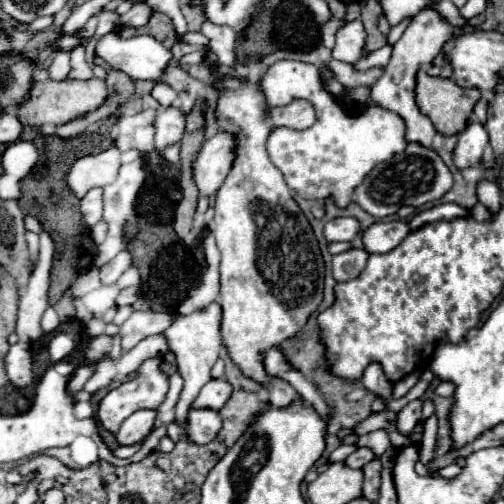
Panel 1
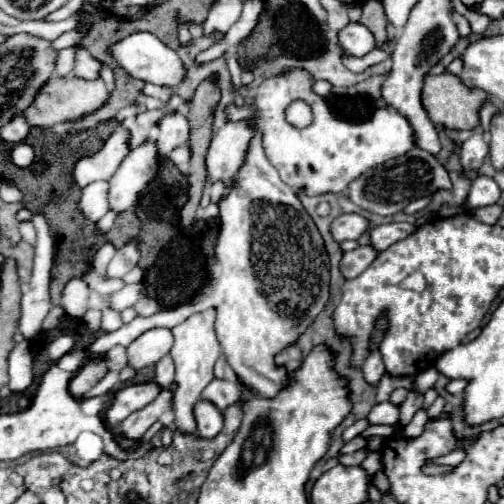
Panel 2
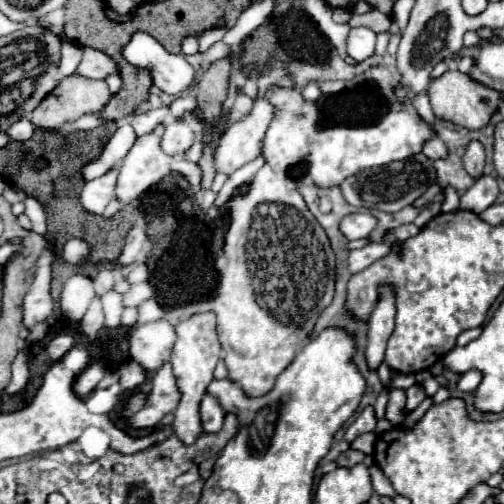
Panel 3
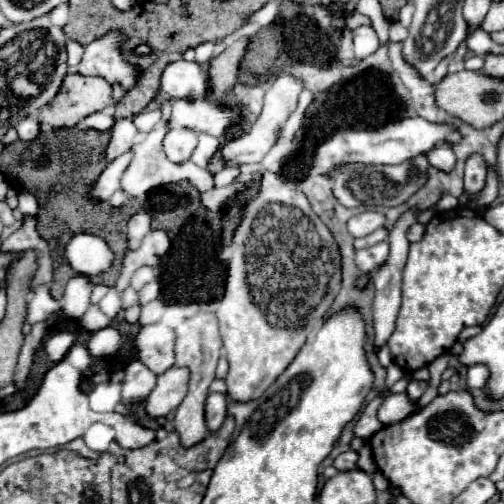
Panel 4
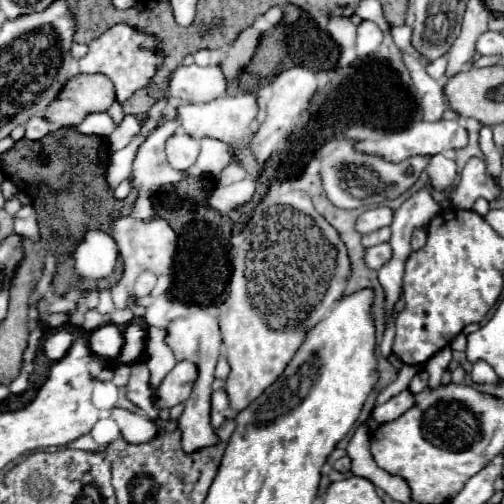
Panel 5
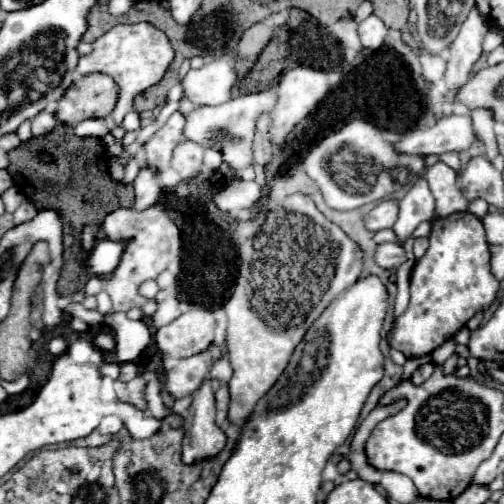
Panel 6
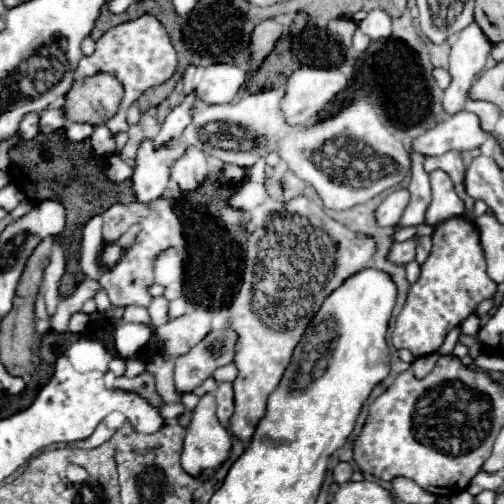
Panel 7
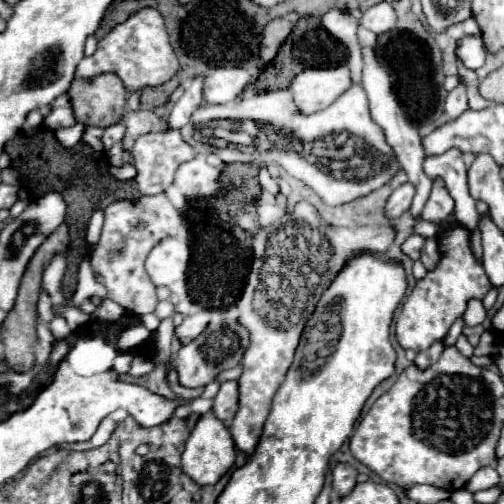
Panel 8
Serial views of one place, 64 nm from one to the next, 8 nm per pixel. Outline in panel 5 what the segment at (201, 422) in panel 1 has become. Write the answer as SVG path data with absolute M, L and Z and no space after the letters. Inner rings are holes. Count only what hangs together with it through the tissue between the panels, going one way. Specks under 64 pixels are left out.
M220 388L212 394L212 426L220 428L226 422L228 416L230 416L228 394L224 392L224 388Z

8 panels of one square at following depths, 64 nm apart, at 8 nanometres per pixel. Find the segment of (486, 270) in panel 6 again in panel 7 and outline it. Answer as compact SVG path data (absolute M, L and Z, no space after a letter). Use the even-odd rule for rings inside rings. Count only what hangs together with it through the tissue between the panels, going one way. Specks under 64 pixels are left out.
M462 216L438 224L432 236L432 254L422 264L422 276L416 284L412 284L408 300L396 318L392 344L396 348L412 350L414 356L438 350L446 334L474 312L482 300L492 298L494 292L496 284L486 274L478 228Z

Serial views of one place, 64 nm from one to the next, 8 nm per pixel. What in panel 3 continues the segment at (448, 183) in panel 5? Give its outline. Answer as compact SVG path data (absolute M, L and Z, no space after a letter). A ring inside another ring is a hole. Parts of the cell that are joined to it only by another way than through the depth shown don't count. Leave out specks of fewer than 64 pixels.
M434 136L432 140L428 140L422 152L424 152L430 160L446 160L446 158L448 158L448 148L446 148L446 144L444 144L438 136Z

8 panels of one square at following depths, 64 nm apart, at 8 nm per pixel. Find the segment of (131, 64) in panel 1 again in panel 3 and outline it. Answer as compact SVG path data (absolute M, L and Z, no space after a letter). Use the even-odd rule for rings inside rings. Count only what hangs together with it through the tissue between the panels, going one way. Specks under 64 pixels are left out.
M136 32L132 40L124 46L122 54L136 68L150 68L154 84L162 92L180 96L194 84L196 94L198 78L194 66L184 56L174 56L166 52L150 34Z

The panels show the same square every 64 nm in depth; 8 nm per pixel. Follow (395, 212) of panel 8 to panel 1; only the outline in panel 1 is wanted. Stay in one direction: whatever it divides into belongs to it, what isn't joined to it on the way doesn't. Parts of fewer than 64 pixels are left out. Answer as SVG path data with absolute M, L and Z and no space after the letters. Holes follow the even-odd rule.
M352 216L334 218L324 226L324 236L328 242L344 242L352 240L360 232L360 222Z

